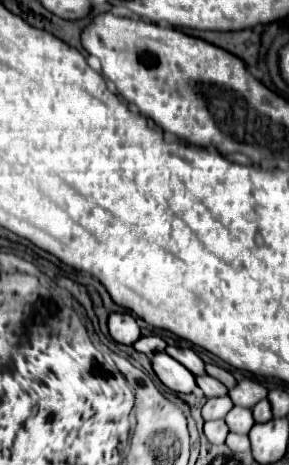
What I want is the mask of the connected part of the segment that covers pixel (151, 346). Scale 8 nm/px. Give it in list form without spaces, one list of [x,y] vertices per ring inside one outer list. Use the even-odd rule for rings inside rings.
[[[141,336],[141,338],[133,344],[133,348],[135,348],[137,352],[143,352],[147,358],[153,358],[157,352],[163,352],[165,346],[167,346],[167,344],[165,344],[159,336]]]

